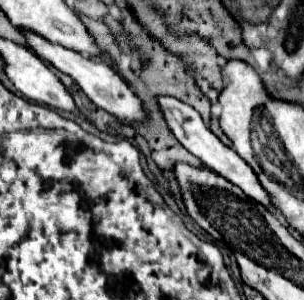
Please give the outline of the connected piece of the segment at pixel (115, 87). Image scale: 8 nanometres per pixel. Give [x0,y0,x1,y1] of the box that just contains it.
[21,31,143,119]

